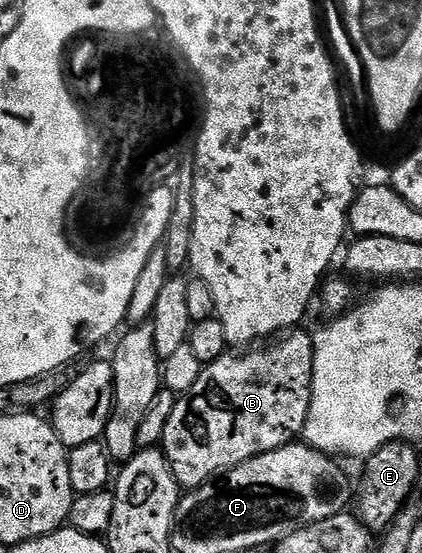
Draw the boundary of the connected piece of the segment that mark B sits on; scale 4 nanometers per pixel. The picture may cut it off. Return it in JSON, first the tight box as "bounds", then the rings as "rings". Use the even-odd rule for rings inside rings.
{"bounds":[162,330,314,490],"rings":[[[301,330],[289,331],[279,338],[269,339],[259,346],[252,346],[247,350],[229,350],[225,352],[222,358],[218,358],[212,364],[206,364],[201,367],[200,373],[198,374],[198,382],[194,382],[194,386],[190,386],[190,390],[183,393],[183,395],[177,399],[174,410],[170,414],[170,422],[166,422],[166,430],[164,431],[164,439],[162,441],[162,451],[181,489],[191,490],[200,488],[203,484],[209,483],[213,478],[219,477],[221,474],[227,472],[228,469],[237,468],[238,465],[242,462],[246,462],[252,456],[269,452],[275,448],[281,448],[283,444],[293,443],[293,441],[303,433],[308,411],[310,410],[310,402],[312,401],[314,346],[312,345],[313,337],[311,335],[307,336],[306,333],[300,331]]]}

